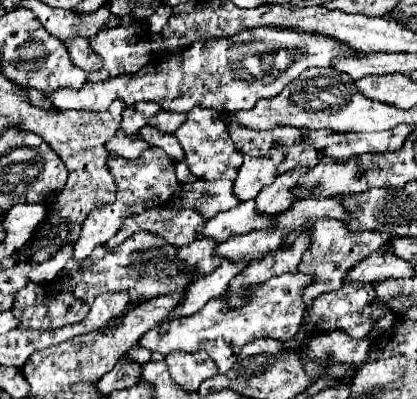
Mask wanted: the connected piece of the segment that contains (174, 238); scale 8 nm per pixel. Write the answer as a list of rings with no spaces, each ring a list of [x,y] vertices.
[[[152,207],[150,211],[144,211],[142,215],[134,215],[128,217],[122,225],[122,229],[116,233],[116,237],[106,242],[108,251],[115,251],[116,247],[128,239],[132,233],[136,231],[152,231],[162,235],[168,243],[172,245],[188,245],[192,241],[196,241],[198,237],[198,229],[206,223],[208,219],[194,211],[194,209],[186,209],[186,207]]]

